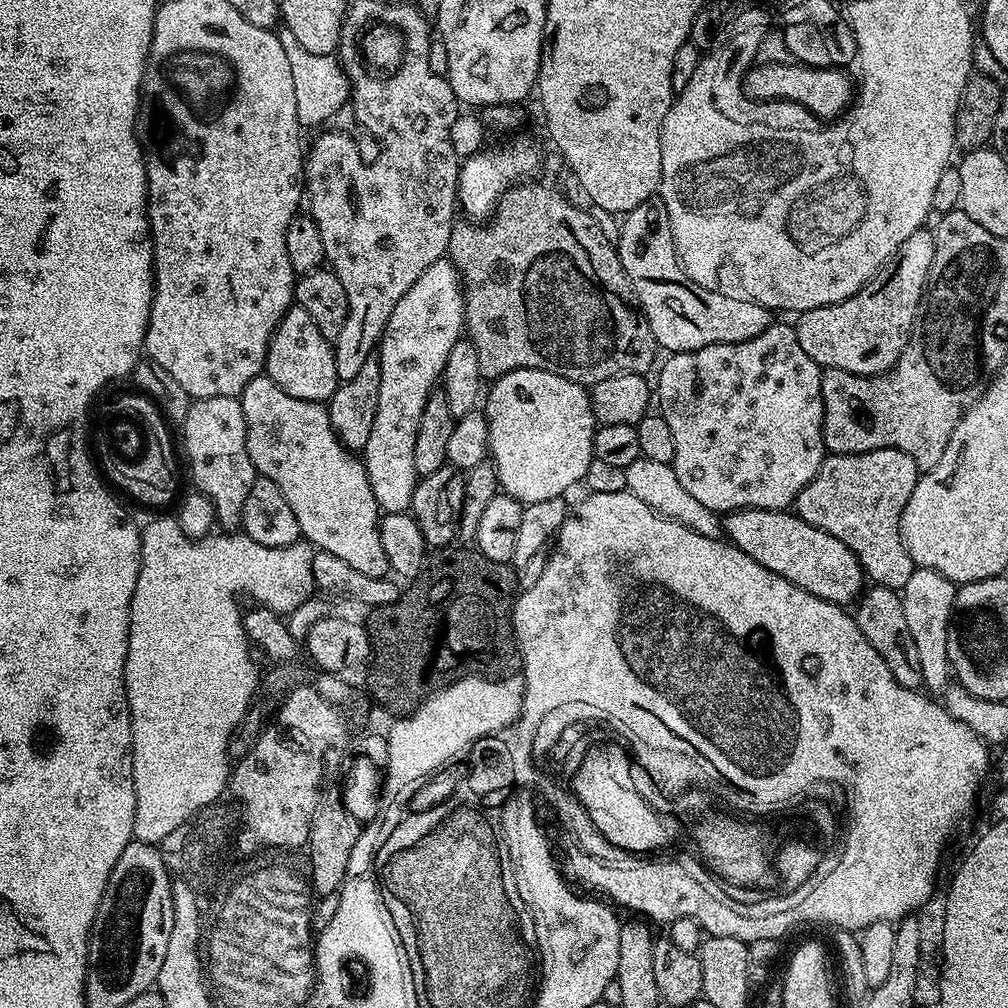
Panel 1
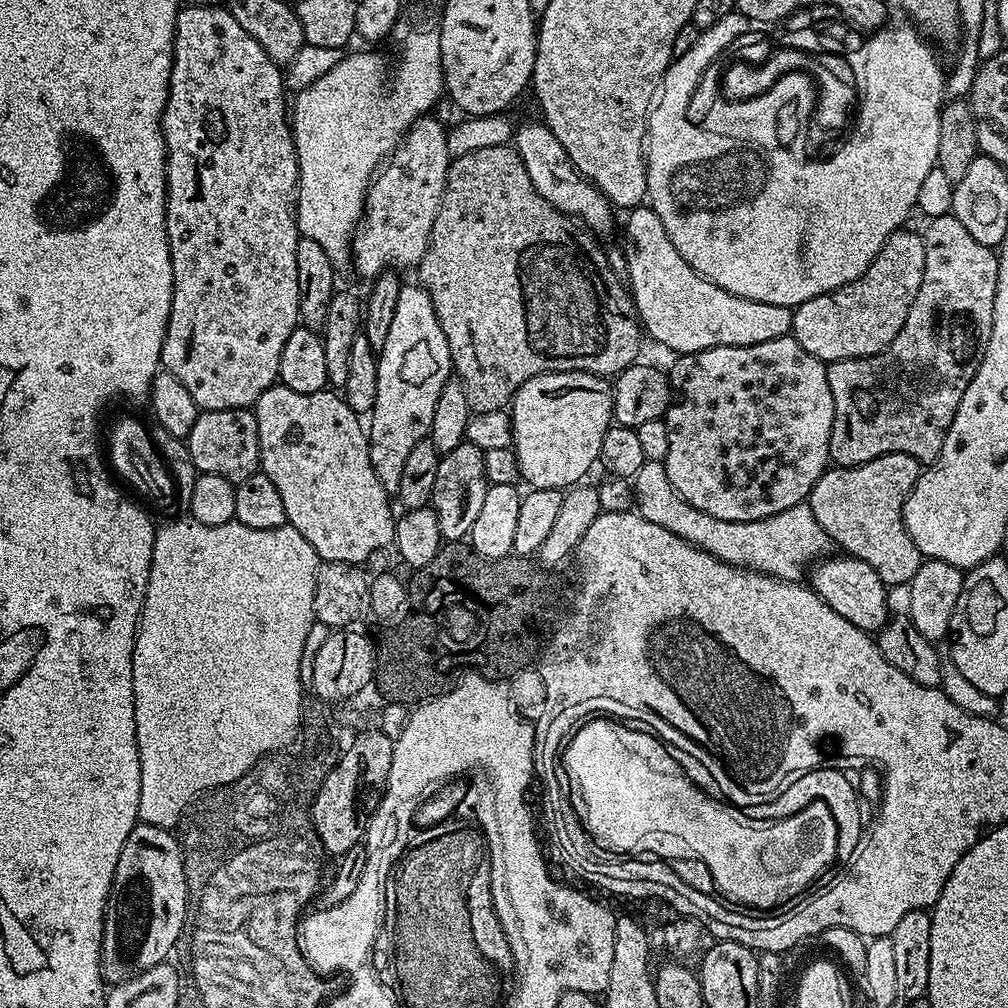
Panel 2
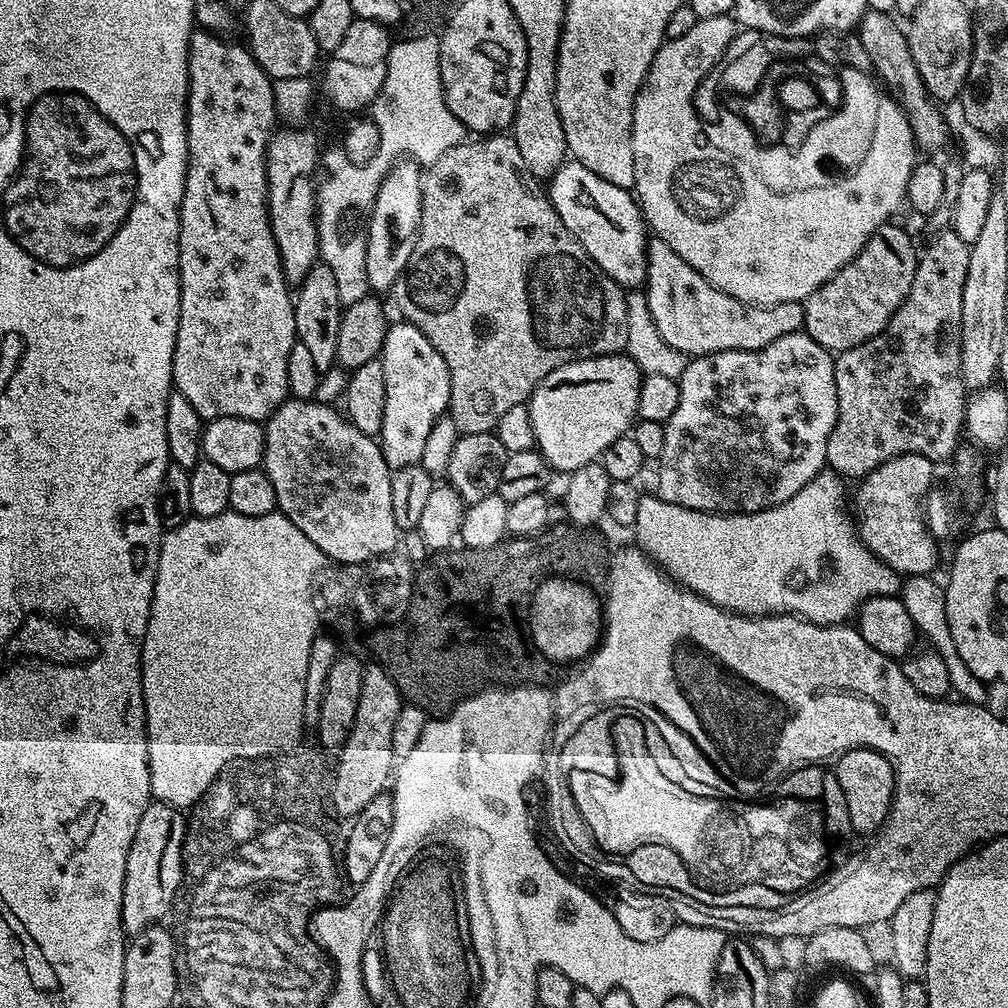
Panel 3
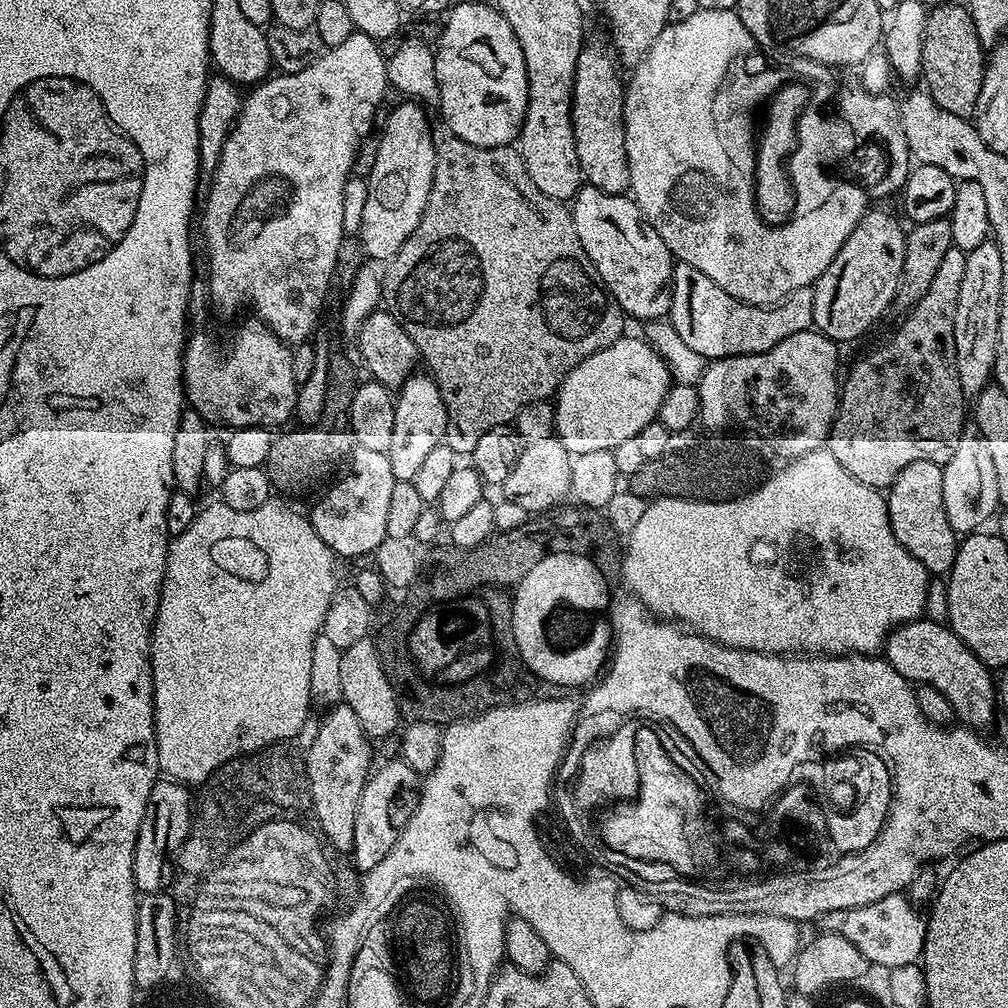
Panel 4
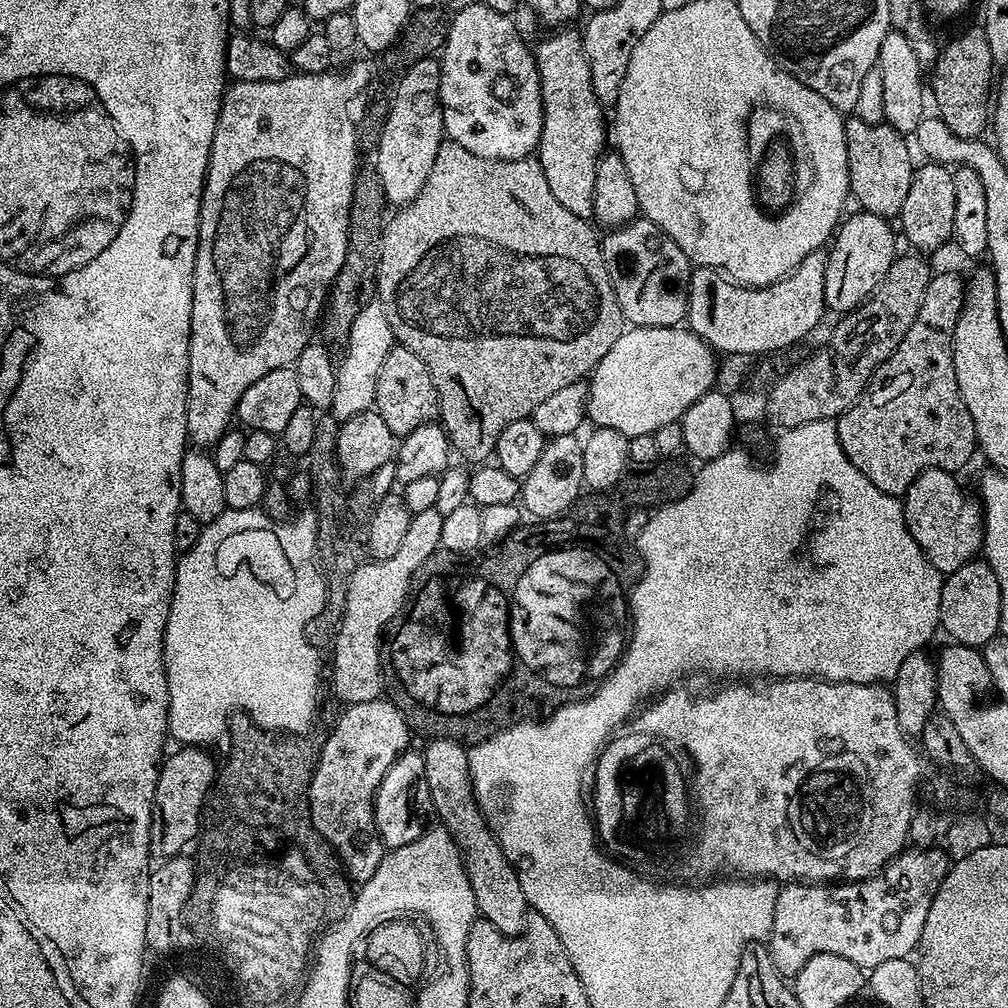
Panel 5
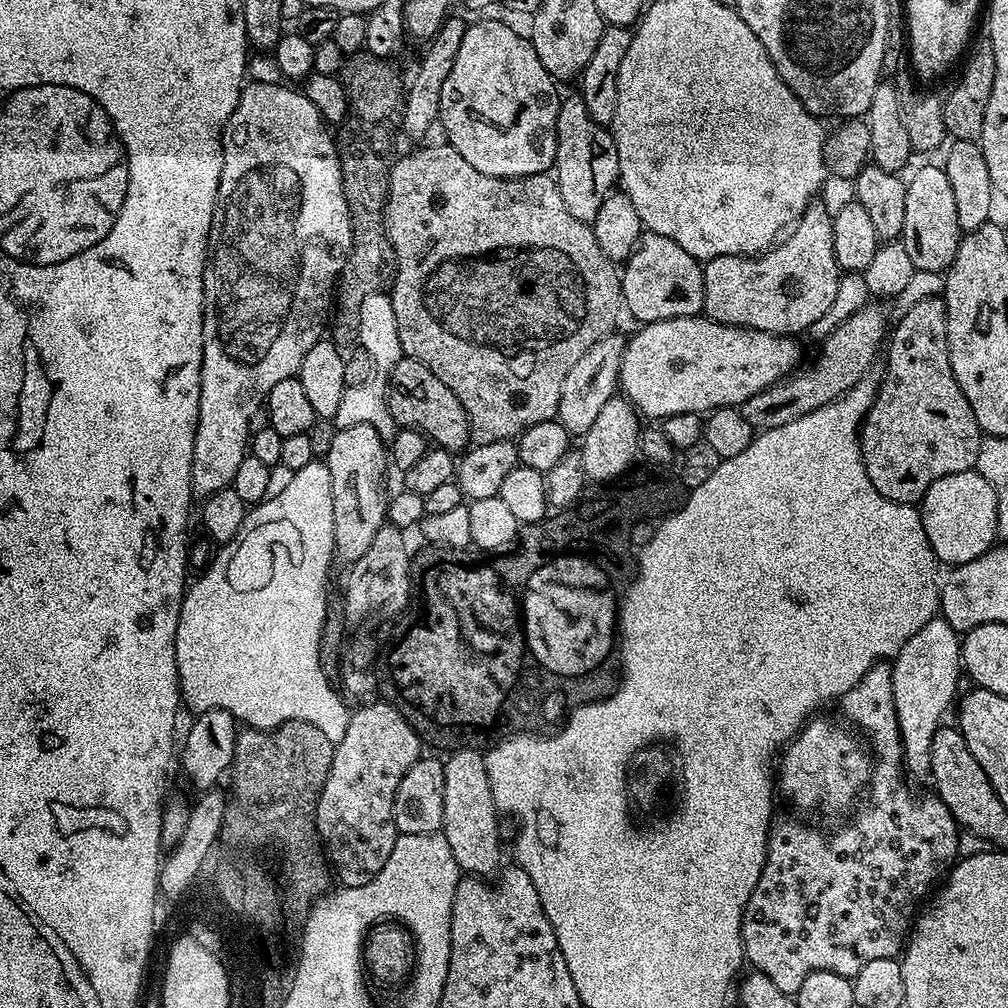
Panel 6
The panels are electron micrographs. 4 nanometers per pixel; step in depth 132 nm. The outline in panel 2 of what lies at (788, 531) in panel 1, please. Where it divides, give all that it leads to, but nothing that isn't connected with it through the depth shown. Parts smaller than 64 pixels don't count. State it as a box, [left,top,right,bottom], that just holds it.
[810,554,890,634]

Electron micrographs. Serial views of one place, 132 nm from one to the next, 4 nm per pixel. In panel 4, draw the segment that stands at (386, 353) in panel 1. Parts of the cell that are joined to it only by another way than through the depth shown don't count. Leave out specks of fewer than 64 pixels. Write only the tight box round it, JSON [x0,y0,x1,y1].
[387,374,448,481]

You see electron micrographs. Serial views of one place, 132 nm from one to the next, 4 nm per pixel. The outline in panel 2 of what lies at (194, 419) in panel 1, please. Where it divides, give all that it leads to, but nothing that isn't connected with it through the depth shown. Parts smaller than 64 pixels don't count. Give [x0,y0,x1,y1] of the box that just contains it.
[187,408,260,482]

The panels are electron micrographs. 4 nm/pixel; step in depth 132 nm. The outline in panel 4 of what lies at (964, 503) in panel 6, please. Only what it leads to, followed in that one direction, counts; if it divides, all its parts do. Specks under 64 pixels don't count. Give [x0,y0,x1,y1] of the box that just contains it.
[887,462,958,574]

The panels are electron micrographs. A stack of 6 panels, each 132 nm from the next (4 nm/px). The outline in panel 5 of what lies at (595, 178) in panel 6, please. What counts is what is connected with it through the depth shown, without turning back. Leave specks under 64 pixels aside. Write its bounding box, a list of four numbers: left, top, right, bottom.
[534,30,606,220]

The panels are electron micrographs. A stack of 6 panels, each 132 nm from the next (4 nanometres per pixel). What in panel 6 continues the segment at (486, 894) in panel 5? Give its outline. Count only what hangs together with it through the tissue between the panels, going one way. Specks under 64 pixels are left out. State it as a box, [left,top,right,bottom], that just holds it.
[442,748,502,878]

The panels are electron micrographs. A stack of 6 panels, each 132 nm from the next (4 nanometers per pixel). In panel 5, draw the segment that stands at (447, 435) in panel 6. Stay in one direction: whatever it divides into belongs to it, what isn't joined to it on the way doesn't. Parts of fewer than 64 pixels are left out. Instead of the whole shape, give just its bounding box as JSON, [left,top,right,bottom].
[374,346,440,438]

